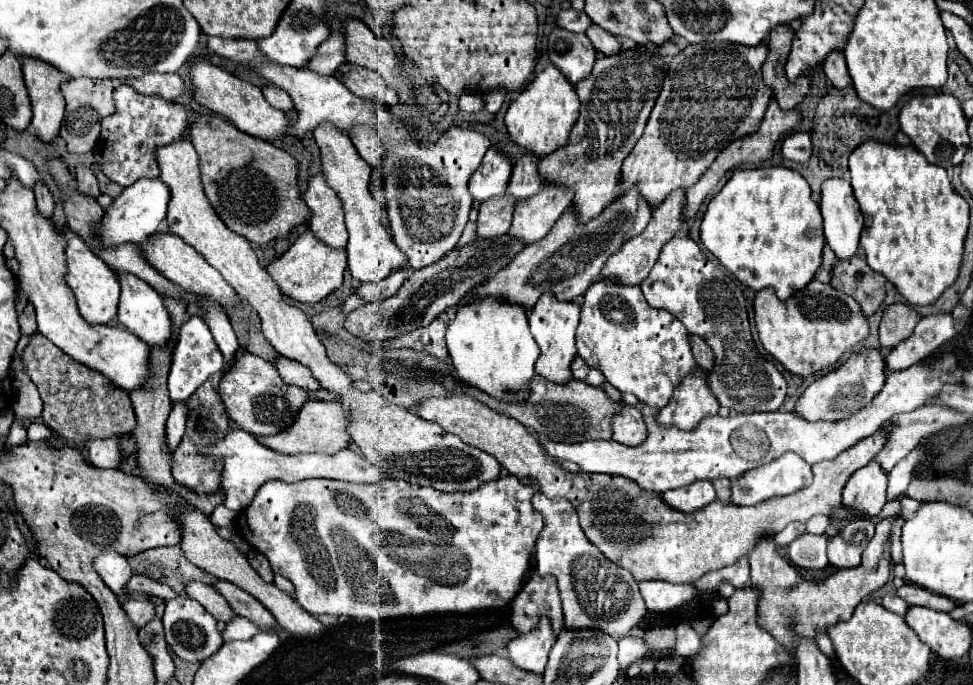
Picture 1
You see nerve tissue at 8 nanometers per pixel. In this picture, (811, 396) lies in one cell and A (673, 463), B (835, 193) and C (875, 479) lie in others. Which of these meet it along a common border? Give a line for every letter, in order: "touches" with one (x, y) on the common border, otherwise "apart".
A: touches (847, 417)
B: apart
C: apart

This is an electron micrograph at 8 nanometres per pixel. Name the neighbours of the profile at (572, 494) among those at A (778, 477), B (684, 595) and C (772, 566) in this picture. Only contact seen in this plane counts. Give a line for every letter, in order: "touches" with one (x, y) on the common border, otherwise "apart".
A: touches (779, 495)
B: touches (666, 581)
C: touches (758, 540)

